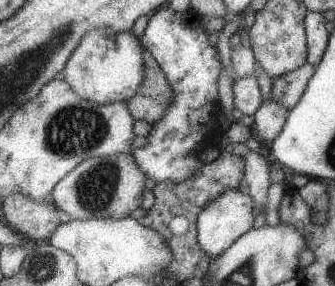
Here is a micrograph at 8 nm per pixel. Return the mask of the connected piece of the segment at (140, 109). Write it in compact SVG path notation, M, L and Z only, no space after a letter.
M143 48L144 76L135 94L125 102L134 120L145 120L152 125L159 120L173 100L173 91L160 65Z

